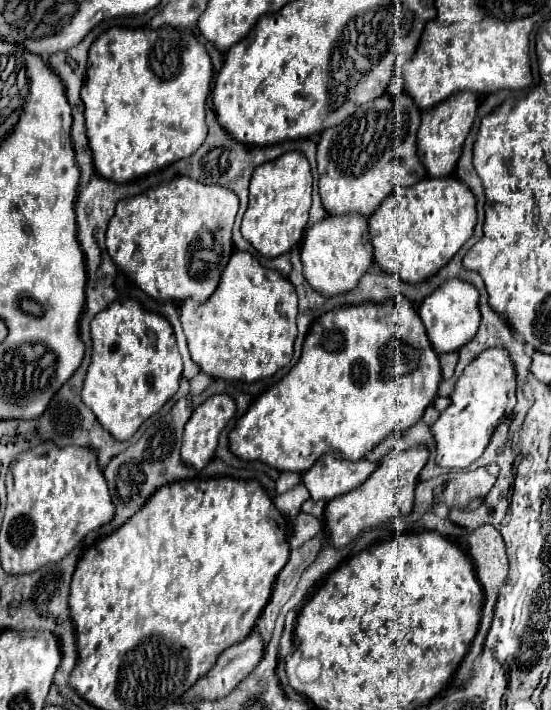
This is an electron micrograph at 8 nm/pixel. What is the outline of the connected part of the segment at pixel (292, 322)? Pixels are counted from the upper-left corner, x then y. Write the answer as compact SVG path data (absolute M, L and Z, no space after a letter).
M234 251L222 277L218 289L210 297L210 301L196 303L194 299L186 299L180 307L182 329L188 339L192 361L210 377L226 379L226 381L258 381L274 375L278 369L286 367L292 361L292 347L296 339L296 313L298 299L294 285L278 275L278 271L262 267L248 251Z

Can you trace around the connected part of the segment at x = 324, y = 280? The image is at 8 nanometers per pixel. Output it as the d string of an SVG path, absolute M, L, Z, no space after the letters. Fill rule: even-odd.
M360 213L328 215L314 223L302 243L302 263L306 281L322 295L338 295L354 289L360 277L372 265L372 245L368 237L368 221Z

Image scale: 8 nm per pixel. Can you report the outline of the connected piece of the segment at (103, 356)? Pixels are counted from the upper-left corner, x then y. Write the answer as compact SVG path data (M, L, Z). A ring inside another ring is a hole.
M116 299L108 309L98 313L90 323L92 337L92 361L82 387L82 403L98 417L100 425L114 439L130 439L136 429L154 415L176 391L182 377L182 357L176 347L174 329L168 319L160 313L144 311L144 307L134 299Z

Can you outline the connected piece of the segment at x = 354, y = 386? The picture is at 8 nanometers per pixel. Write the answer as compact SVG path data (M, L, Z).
M386 299L382 303L360 303L360 305L346 305L346 307L340 307L340 309L334 309L330 313L326 313L324 317L318 317L308 335L306 335L306 341L304 341L304 349L302 349L302 357L298 361L296 367L290 369L290 373L278 381L276 385L272 385L266 393L262 393L252 405L250 409L246 411L244 417L238 419L234 431L230 433L230 451L244 459L244 461L262 461L278 471L296 471L296 473L304 473L306 469L310 469L310 465L314 465L314 461L318 457L322 457L322 453L332 447L336 451L342 453L342 457L350 459L350 461L358 461L358 459L364 459L366 453L370 453L386 435L390 435L392 431L406 431L410 429L412 425L416 425L426 407L434 403L434 399L438 397L438 385L442 381L442 369L440 369L440 361L438 361L438 353L434 351L434 347L430 345L428 337L426 337L426 331L424 331L424 325L418 317L418 311L414 309L412 301L408 299Z

